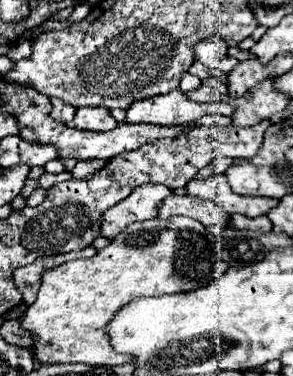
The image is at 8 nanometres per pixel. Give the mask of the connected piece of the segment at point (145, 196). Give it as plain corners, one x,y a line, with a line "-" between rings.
143,184
135,188
125,200
115,204
111,210
103,214
103,228
101,236
117,236
121,230
125,230
131,222
143,222
157,218
155,210
159,208
159,202
163,198
171,196
173,190
163,184

